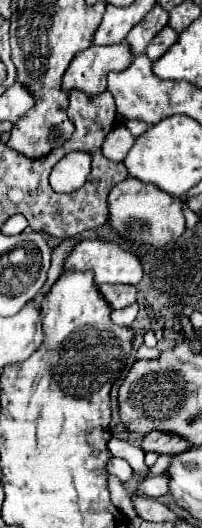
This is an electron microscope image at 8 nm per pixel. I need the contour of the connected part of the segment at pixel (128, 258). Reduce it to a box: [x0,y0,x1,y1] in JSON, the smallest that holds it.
[65,239,143,285]

